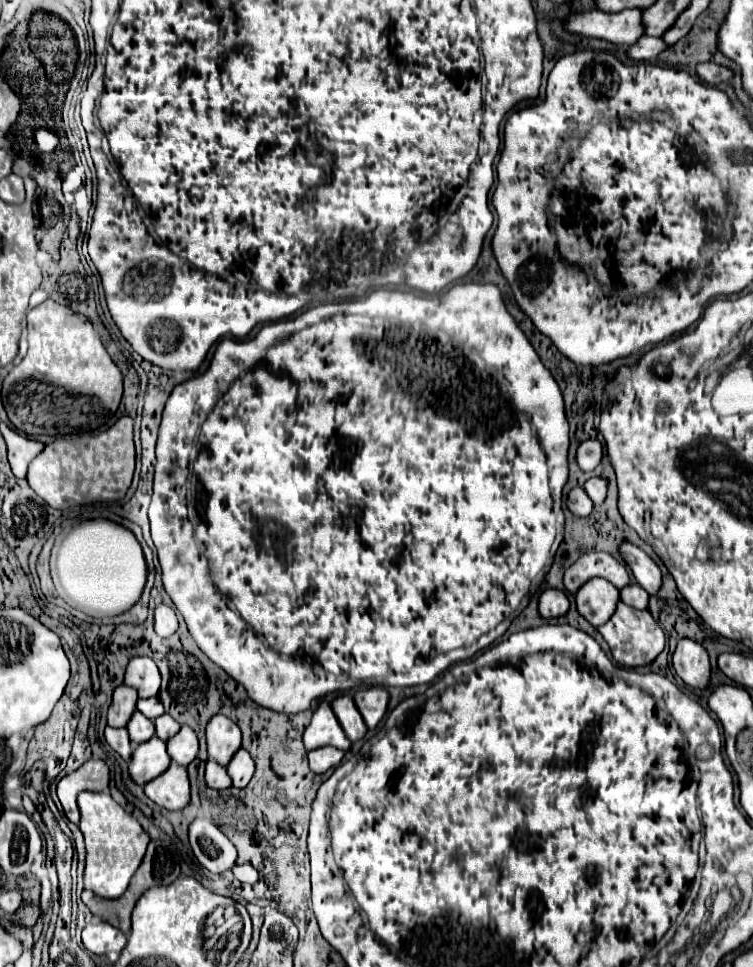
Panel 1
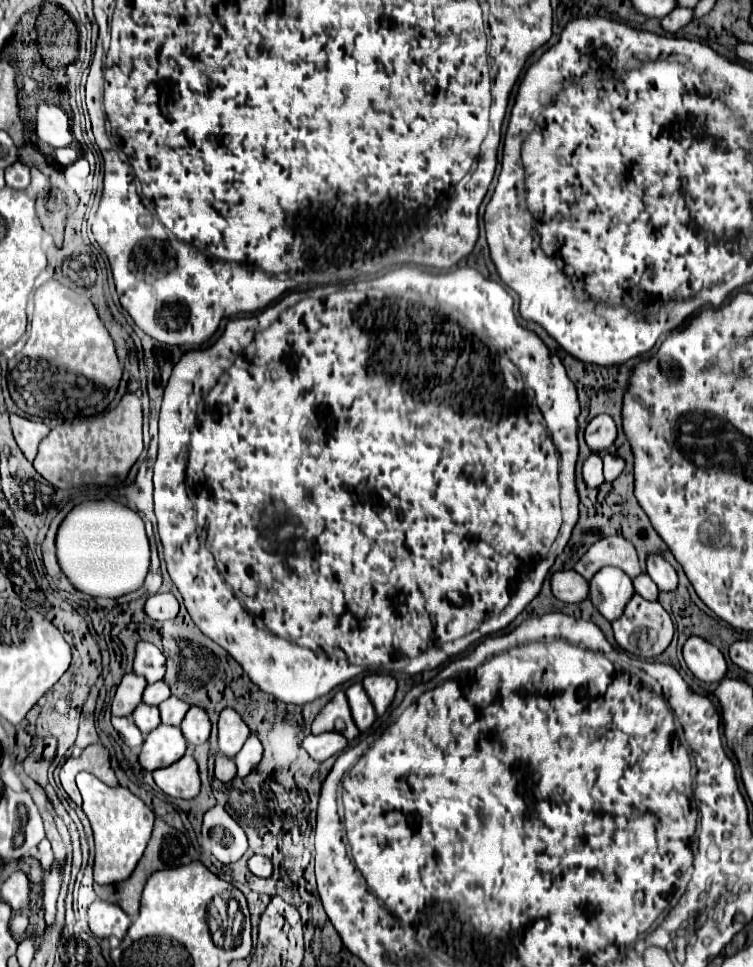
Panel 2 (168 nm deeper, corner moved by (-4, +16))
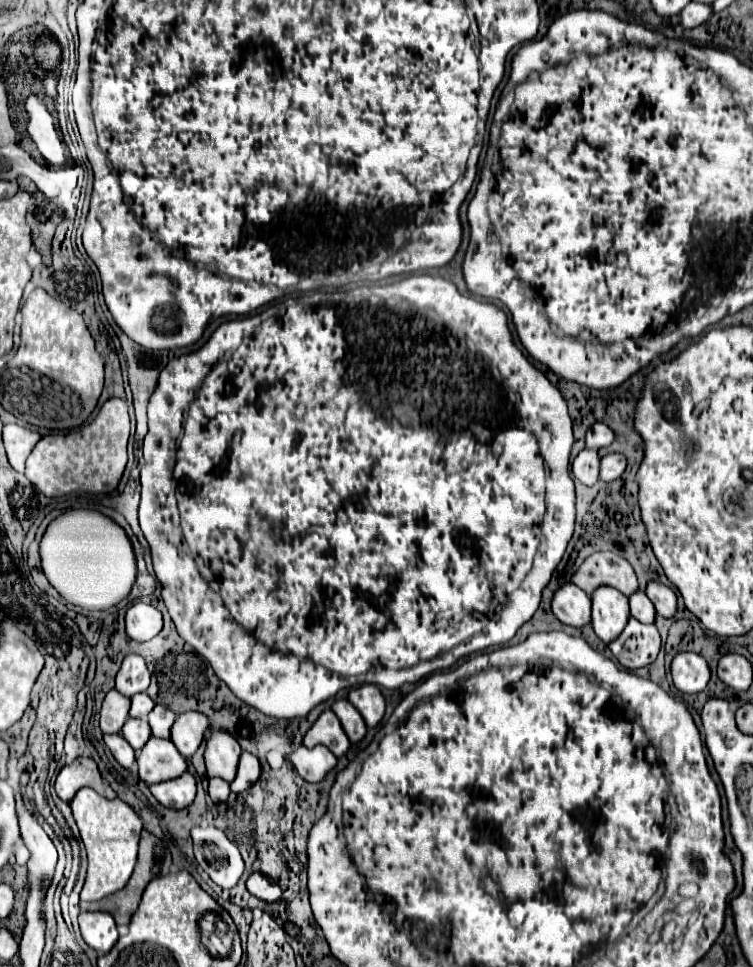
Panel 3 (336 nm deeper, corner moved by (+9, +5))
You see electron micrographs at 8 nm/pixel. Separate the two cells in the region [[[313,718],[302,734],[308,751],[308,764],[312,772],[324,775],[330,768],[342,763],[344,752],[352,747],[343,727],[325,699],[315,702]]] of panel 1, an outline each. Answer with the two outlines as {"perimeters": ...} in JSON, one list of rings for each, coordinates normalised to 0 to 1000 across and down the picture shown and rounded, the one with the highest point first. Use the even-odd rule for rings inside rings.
{"perimeters":[[[[432,723],[418,726],[416,743],[401,759],[401,767],[408,777],[420,776],[428,771],[444,771],[452,776],[465,776],[466,766],[461,763],[456,752]]],[[[428,771],[409,777],[409,790],[414,798],[430,801],[438,794],[446,794],[454,789],[457,776],[444,771]]]]}

